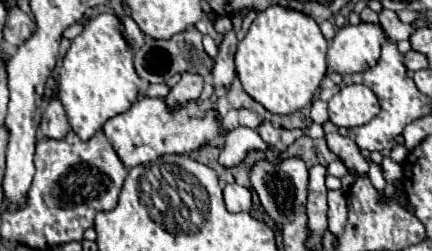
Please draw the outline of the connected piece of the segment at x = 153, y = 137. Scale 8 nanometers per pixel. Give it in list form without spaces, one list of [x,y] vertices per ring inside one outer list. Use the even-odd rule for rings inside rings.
[[[137,97],[137,101],[131,105],[127,113],[121,113],[113,119],[109,119],[103,125],[103,133],[107,135],[109,143],[113,145],[115,153],[119,155],[125,169],[133,169],[135,165],[149,163],[159,159],[167,153],[185,155],[201,145],[205,145],[207,139],[215,139],[221,135],[215,113],[213,111],[201,111],[197,103],[187,103],[185,107],[177,111],[169,111],[163,99],[149,99],[149,97]]]

